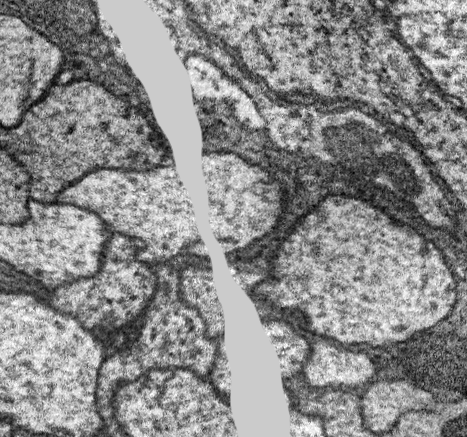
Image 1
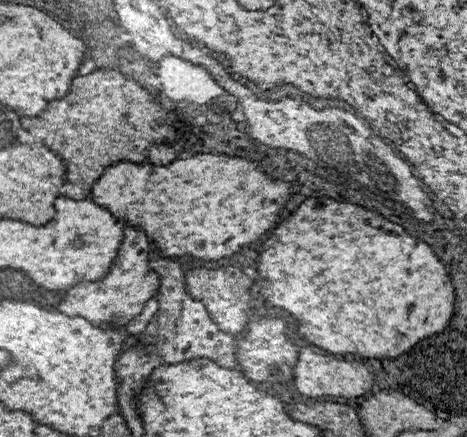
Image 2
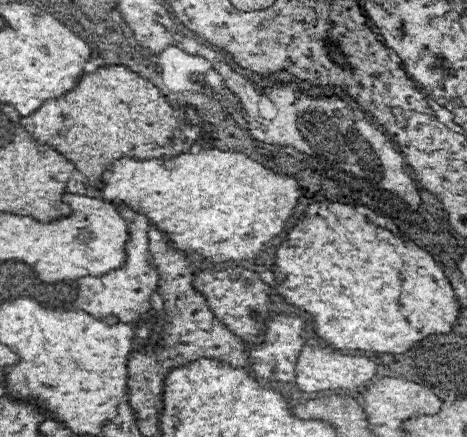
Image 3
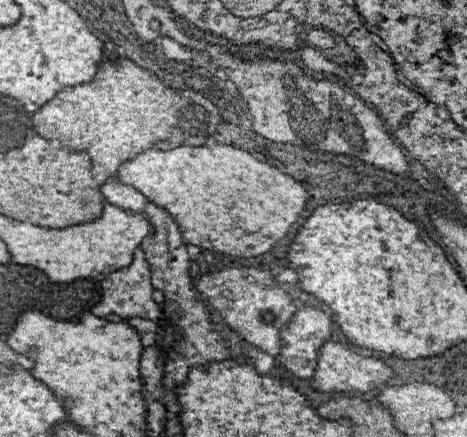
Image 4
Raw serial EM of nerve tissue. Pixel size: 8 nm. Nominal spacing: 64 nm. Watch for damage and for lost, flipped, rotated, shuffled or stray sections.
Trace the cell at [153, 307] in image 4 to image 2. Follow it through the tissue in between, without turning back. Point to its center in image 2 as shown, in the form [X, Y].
[119, 299]

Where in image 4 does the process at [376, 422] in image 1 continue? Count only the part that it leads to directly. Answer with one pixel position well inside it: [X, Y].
[414, 408]

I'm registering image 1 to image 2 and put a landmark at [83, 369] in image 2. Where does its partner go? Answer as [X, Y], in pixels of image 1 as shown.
[71, 371]

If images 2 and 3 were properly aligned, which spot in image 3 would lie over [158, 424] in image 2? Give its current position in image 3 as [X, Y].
[167, 425]

